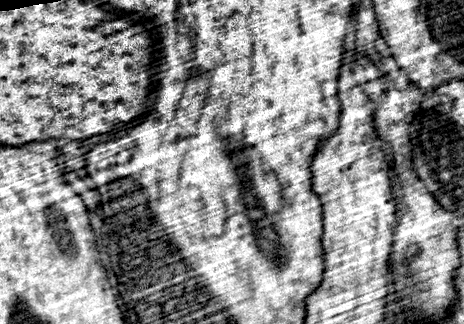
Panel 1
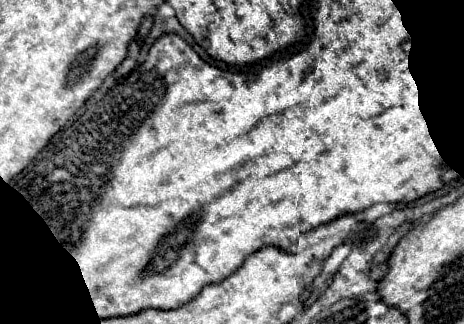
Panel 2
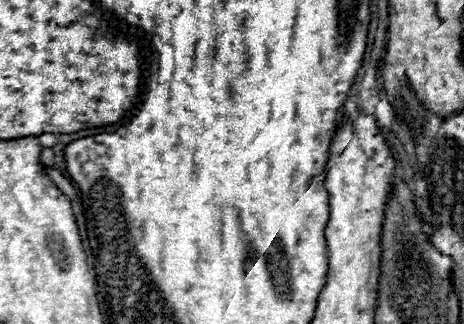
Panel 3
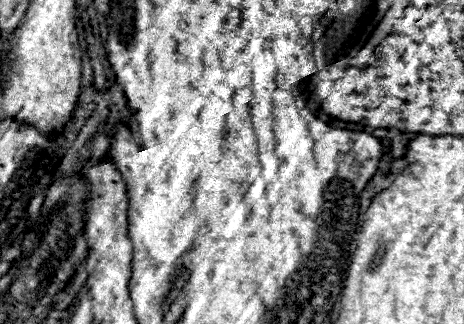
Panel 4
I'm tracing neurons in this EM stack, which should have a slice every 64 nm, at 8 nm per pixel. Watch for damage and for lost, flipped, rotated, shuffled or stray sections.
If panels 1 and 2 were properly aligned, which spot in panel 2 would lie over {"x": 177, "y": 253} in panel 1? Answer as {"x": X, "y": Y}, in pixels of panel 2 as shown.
{"x": 124, "y": 165}

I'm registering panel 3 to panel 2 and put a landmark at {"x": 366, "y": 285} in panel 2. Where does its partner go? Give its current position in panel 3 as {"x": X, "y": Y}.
{"x": 425, "y": 113}

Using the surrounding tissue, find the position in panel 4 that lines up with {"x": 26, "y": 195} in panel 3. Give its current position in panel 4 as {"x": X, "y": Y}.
{"x": 414, "y": 191}

